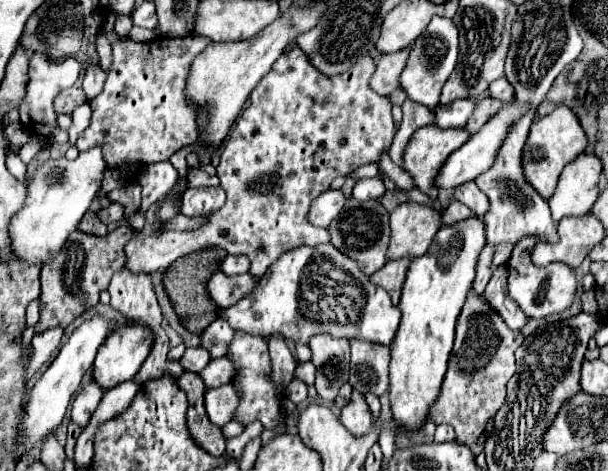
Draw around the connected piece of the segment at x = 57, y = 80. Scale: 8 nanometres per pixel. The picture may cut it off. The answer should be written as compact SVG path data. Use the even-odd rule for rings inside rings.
M43 53L31 55L27 97L25 97L23 105L19 107L21 123L23 123L25 131L29 131L31 135L37 135L37 137L49 137L57 129L57 115L53 111L53 99L57 97L57 93L61 93L63 89L69 89L77 81L81 69L83 69L83 61L79 61L75 57L69 57L63 63L59 63L59 61L51 61L49 57L43 57Z

